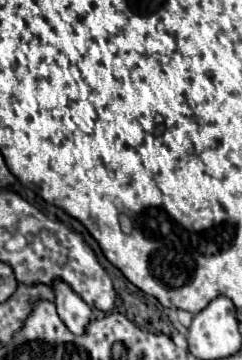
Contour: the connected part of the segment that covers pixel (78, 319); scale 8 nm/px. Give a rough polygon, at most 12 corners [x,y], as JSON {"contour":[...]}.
{"contour":[[53,280],[59,318],[73,334],[85,332],[91,308],[63,280]]}

